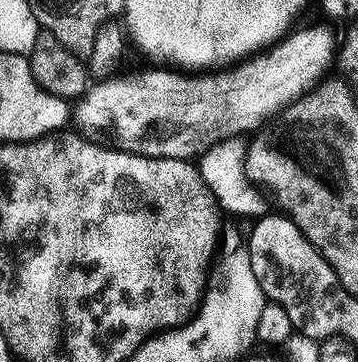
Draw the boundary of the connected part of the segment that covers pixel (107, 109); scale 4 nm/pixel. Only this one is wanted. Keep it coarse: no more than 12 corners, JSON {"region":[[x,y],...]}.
{"region":[[327,29],[222,71],[155,67],[78,98],[127,153],[198,159],[324,80]]}

